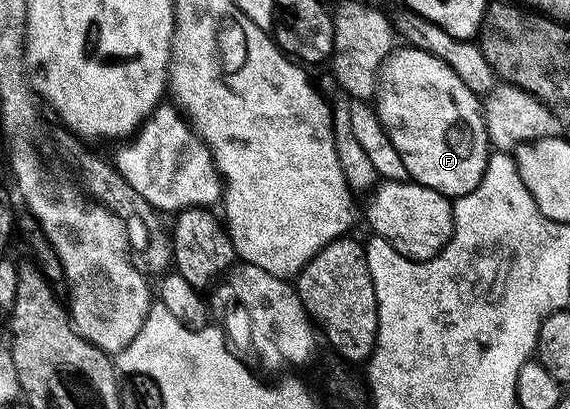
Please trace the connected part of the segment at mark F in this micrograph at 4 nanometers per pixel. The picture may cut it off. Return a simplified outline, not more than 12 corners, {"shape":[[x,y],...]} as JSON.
{"shape":[[394,47],[375,111],[409,180],[471,194],[491,145],[450,65]]}

